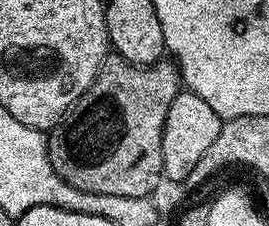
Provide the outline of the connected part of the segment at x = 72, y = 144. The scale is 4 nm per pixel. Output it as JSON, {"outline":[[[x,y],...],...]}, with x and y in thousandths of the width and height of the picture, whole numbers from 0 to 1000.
{"outline":[[[435,239],[383,257],[353,354],[234,518],[230,544],[186,584],[175,673],[197,748],[257,819],[316,854],[416,858],[461,872],[550,872],[606,792],[606,681],[599,677],[613,518],[628,465],[673,398],[662,292],[636,270],[595,270],[554,296],[506,296]]]}

